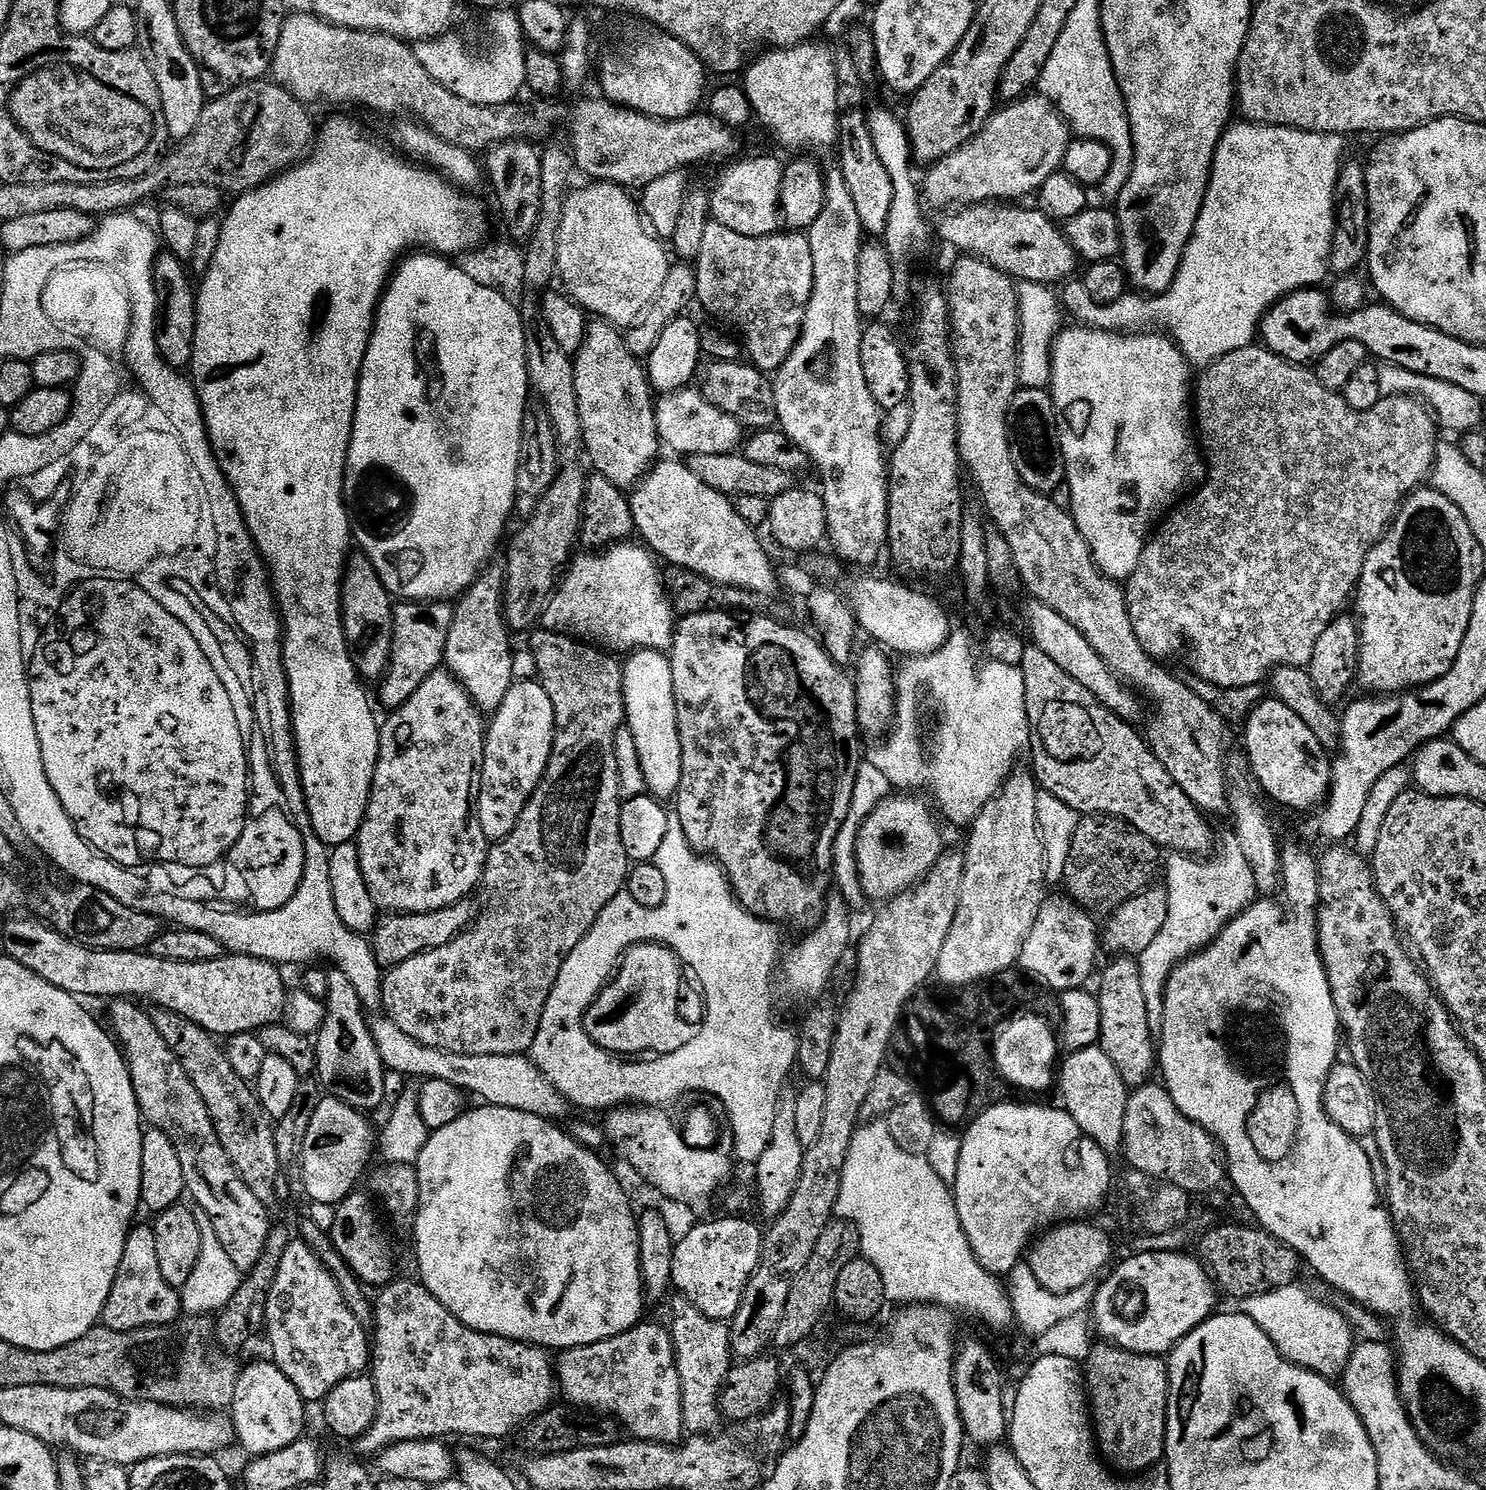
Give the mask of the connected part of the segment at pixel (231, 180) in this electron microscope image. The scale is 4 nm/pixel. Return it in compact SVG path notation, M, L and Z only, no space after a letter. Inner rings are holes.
M252 82L231 89L229 103L224 98L207 101L199 129L183 145L176 146L164 168L165 177L172 186L210 185L243 194L275 180L309 155L318 136L317 125L312 125L312 116L307 112L309 109L293 93L291 96L276 84L264 83L268 82Z

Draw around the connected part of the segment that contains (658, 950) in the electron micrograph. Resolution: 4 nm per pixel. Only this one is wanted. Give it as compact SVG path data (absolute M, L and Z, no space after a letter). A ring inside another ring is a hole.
M638 944L625 953L619 964L619 969L608 981L608 985L600 991L598 998L588 1008L584 1015L584 1025L588 1032L596 1036L599 1048L616 1052L620 1056L624 1051L636 1051L641 1048L682 1049L690 1038L698 1031L697 1025L684 1020L680 1013L680 987L684 984L682 965L679 956L669 947L662 944Z

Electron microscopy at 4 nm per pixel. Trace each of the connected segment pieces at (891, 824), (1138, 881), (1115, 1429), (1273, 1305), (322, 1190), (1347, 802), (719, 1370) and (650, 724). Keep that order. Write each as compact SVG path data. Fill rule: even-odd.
M884 801L870 813L856 838L856 865L865 897L888 902L931 876L939 852L936 828L920 804L912 801Z
M1084 816L1081 821L1076 833L1073 831L1070 836L1069 860L1066 862L1063 887L1068 887L1067 895L1087 912L1114 913L1130 898L1144 892L1155 881L1153 878L1160 870L1160 865L1156 862L1154 848L1140 836L1128 838L1126 826L1122 826L1120 820L1112 816Z
M1107 1342L1091 1349L1086 1361L1086 1391L1090 1401L1090 1415L1094 1435L1103 1459L1117 1473L1144 1474L1147 1468L1164 1460L1164 1439L1168 1429L1168 1365L1159 1356L1140 1356Z
M1300 1286L1276 1288L1273 1292L1260 1294L1260 1304L1256 1304L1256 1295L1250 1296L1243 1304L1243 1315L1258 1322L1286 1359L1302 1368L1309 1368L1319 1376L1336 1378L1343 1373L1352 1356L1354 1339L1352 1328L1344 1321L1342 1313L1327 1308L1322 1301L1303 1292Z
M325 1095L325 1100L316 1104L312 1117L308 1120L308 1129L304 1132L304 1192L316 1204L335 1206L346 1199L349 1194L357 1191L360 1179L369 1171L368 1163L374 1156L374 1132L372 1124L367 1120L363 1111L351 1108L337 1096Z
M1348 717L1340 718L1340 758L1333 761L1332 786L1323 808L1317 811L1304 826L1302 832L1306 839L1325 844L1340 844L1346 838L1351 839L1359 828L1362 816L1369 802L1374 786L1381 780L1382 774L1401 767L1398 760L1388 756L1388 736L1372 736L1372 724L1348 724Z
M683 1298L672 1304L672 1346L676 1349L676 1369L682 1394L684 1426L692 1434L708 1434L713 1431L716 1419L721 1419L718 1407L720 1390L725 1376L733 1367L732 1334L729 1325L722 1320L712 1320L702 1310Z
M637 650L622 664L624 670L624 715L627 731L632 731L636 743L636 756L640 759L640 772L648 783L647 791L660 802L671 801L682 782L682 746L676 721L676 699L674 698L674 674L672 661L664 652Z

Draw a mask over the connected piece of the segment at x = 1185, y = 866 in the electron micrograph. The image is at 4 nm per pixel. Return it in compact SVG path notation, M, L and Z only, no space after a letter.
M1228 846L1223 850L1228 853L1228 856L1224 855L1224 860L1220 860L1220 864L1215 864L1212 858L1193 858L1187 854L1172 854L1167 857L1166 867L1168 866L1169 872L1166 891L1169 903L1166 926L1162 928L1158 938L1154 938L1154 942L1150 942L1150 946L1146 946L1146 950L1138 953L1142 989L1144 998L1146 998L1146 1010L1149 1012L1149 1028L1153 1034L1164 1031L1164 991L1168 980L1172 977L1172 971L1196 953L1203 952L1232 920L1235 920L1245 908L1251 908L1257 899L1254 870L1244 872L1244 868L1252 868L1252 864L1250 862L1244 864L1245 857L1240 860L1244 855L1243 848Z

